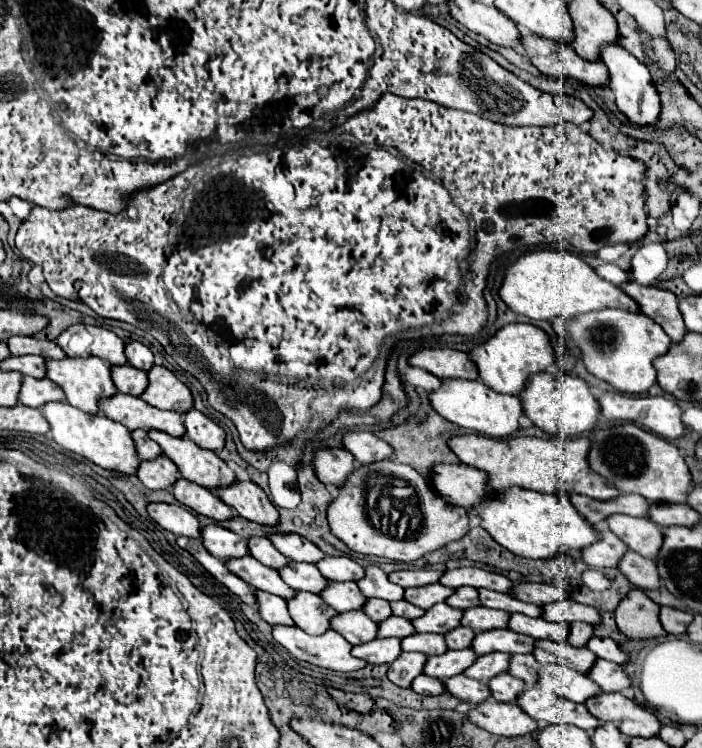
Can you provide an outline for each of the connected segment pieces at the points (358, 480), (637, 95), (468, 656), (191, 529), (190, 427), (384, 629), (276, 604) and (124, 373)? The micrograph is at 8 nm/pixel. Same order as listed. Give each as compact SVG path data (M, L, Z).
M380 460L372 464L354 464L354 472L348 482L340 486L340 494L330 502L328 510L330 532L340 538L352 552L364 556L378 556L390 562L414 562L428 552L442 548L444 544L462 538L468 532L468 512L444 502L428 480L414 468L398 464L394 460Z
M602 44L600 60L606 64L608 74L610 74L608 88L612 90L618 108L628 116L628 120L634 124L654 124L660 114L660 98L658 98L658 92L648 68L628 50L624 50L620 44Z
M470 648L468 650L448 650L448 654L430 656L428 662L426 662L424 672L428 676L438 678L438 680L448 680L456 674L462 674L476 660L478 660L478 654Z
M148 504L148 514L164 530L168 530L168 532L172 532L176 536L200 538L200 530L202 530L200 522L184 506L176 506L176 504Z
M192 408L186 414L186 438L190 438L200 448L216 452L224 448L226 432L218 424L214 424L208 416Z
M392 616L388 618L388 622L380 622L380 636L378 638L388 638L388 636L396 636L396 638L406 638L416 634L414 626L410 620L400 618L400 616Z
M256 590L256 596L258 596L258 610L268 624L294 626L294 620L288 614L288 604L282 598L276 598L274 594L264 594L258 590Z
M130 364L112 366L112 380L114 380L118 392L130 394L130 396L140 396L146 390L146 386L148 386L146 372L136 370Z

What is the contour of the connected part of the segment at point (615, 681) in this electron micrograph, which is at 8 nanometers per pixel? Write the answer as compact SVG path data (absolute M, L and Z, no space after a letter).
M598 660L596 662L596 670L592 670L592 674L588 674L604 692L622 692L626 688L632 686L632 680L624 674L622 666L606 662L606 660Z

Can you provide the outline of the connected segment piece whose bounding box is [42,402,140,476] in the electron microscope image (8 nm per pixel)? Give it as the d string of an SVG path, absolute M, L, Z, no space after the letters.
M50 402L48 406L42 408L42 412L44 412L44 418L50 422L50 434L54 442L64 450L76 452L104 470L116 470L126 476L136 474L140 466L140 458L138 458L134 440L130 436L130 430L124 430L124 426L120 426L118 422L112 422L110 418L100 414L94 414L94 416L84 414L82 410L68 406L68 402Z

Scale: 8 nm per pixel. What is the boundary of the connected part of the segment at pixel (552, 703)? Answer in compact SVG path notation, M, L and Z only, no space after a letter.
M538 686L524 690L520 698L516 700L518 706L538 720L540 724L572 724L586 732L594 732L600 726L600 720L594 718L586 706L568 702L566 698L560 698L556 694L542 692Z

